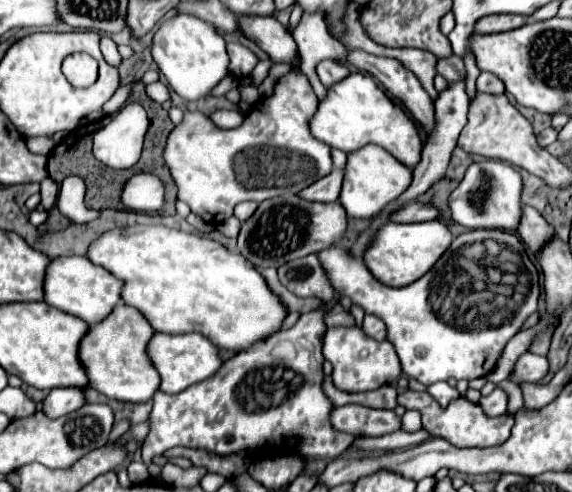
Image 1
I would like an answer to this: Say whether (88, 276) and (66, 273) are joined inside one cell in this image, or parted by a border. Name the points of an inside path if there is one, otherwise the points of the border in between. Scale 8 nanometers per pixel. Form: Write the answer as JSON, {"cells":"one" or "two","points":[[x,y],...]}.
{"cells":"one","points":[[77,272]]}

